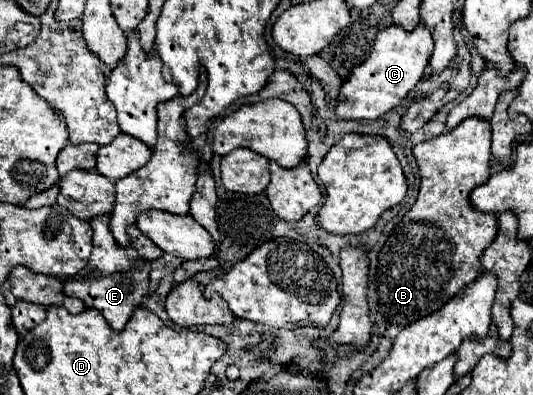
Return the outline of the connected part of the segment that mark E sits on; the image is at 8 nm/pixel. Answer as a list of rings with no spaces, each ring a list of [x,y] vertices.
[[[142,260],[142,268],[132,268],[132,272],[118,272],[112,276],[92,276],[92,280],[68,280],[64,284],[64,292],[68,296],[80,298],[88,308],[96,308],[112,326],[112,330],[122,330],[134,308],[142,304],[148,292],[148,274],[150,262]]]

